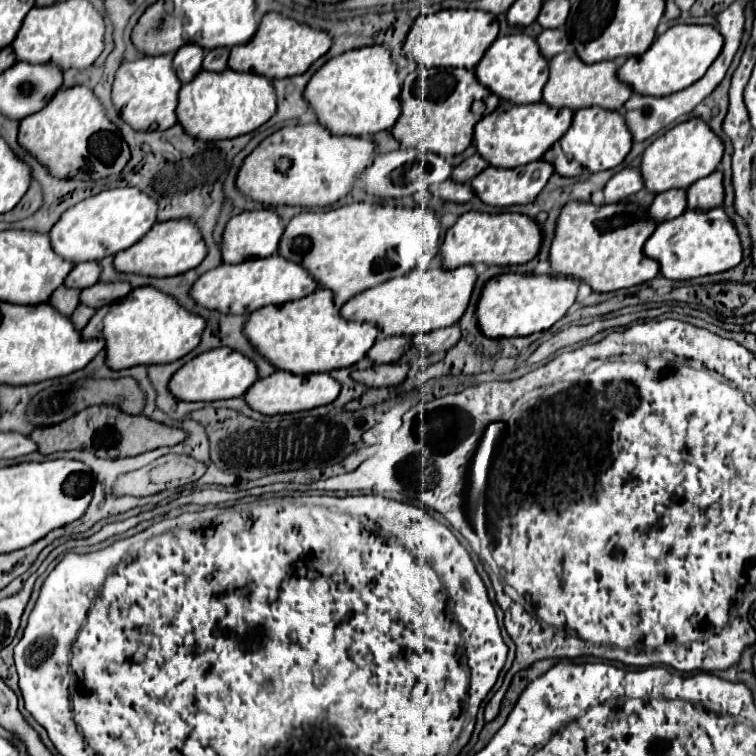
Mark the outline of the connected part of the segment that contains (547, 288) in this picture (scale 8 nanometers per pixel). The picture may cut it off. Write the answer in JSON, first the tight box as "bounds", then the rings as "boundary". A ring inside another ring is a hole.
{"bounds":[476,273,578,339],"boundary":[[[506,273],[492,277],[484,283],[480,299],[476,305],[476,321],[480,331],[490,339],[500,337],[526,337],[550,329],[558,319],[562,319],[568,307],[576,301],[578,281],[570,277],[552,275],[518,275]]]}

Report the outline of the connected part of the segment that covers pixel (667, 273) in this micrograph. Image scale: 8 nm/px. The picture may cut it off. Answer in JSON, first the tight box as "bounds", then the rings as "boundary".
{"bounds":[644,209,742,281],"boundary":[[[722,209],[684,211],[684,215],[658,223],[654,235],[644,243],[644,255],[658,261],[660,275],[674,281],[714,275],[736,267],[742,261],[742,245],[732,221]]]}

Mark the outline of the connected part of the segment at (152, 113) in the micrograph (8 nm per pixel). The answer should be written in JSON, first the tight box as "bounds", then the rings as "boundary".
{"bounds":[112,55,180,131],"boundary":[[[172,55],[142,57],[118,67],[112,83],[112,105],[134,131],[164,131],[176,125],[176,103],[180,81],[172,71]]]}

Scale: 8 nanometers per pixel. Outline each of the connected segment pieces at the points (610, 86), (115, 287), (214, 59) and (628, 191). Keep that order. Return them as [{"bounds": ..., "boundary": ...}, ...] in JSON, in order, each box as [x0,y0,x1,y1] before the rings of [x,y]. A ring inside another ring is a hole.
[{"bounds":[542,47,632,111],"boundary":[[[572,47],[568,51],[548,59],[548,69],[550,69],[550,75],[548,75],[548,85],[544,85],[544,91],[542,91],[542,101],[548,103],[550,107],[568,107],[568,109],[576,111],[582,107],[598,105],[602,109],[614,111],[614,109],[620,109],[632,95],[628,85],[618,83],[618,77],[616,77],[618,65],[616,63],[612,63],[612,61],[600,61],[594,65],[580,63],[580,59]]]},{"bounds":[80,281,132,309],"boundary":[[[120,281],[118,283],[96,283],[80,291],[80,303],[92,309],[98,309],[108,303],[114,303],[116,299],[122,299],[124,295],[130,293],[130,289],[132,287],[128,283],[120,283]]]},{"bounds":[202,47,230,71],"boundary":[[[218,47],[218,49],[210,49],[202,61],[202,69],[206,71],[224,71],[226,63],[228,63],[228,55],[230,49],[226,47]]]},{"bounds":[604,169,644,203],"boundary":[[[622,169],[618,171],[604,187],[604,203],[616,203],[626,199],[628,195],[634,195],[638,191],[644,189],[644,183],[640,179],[640,171],[638,169]]]}]

